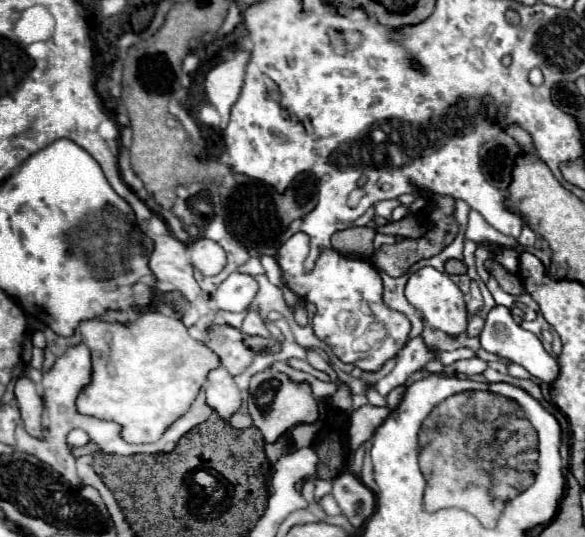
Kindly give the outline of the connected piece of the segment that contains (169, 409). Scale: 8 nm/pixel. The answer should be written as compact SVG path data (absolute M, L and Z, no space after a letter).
M157 311L139 315L129 327L117 323L105 323L101 319L83 321L79 325L87 347L93 357L93 379L91 385L77 399L77 411L83 415L99 417L105 421L115 421L123 427L123 439L129 443L153 443L157 441L179 417L187 413L203 383L207 373L221 367L221 359L205 343L193 339L177 317L167 317Z

